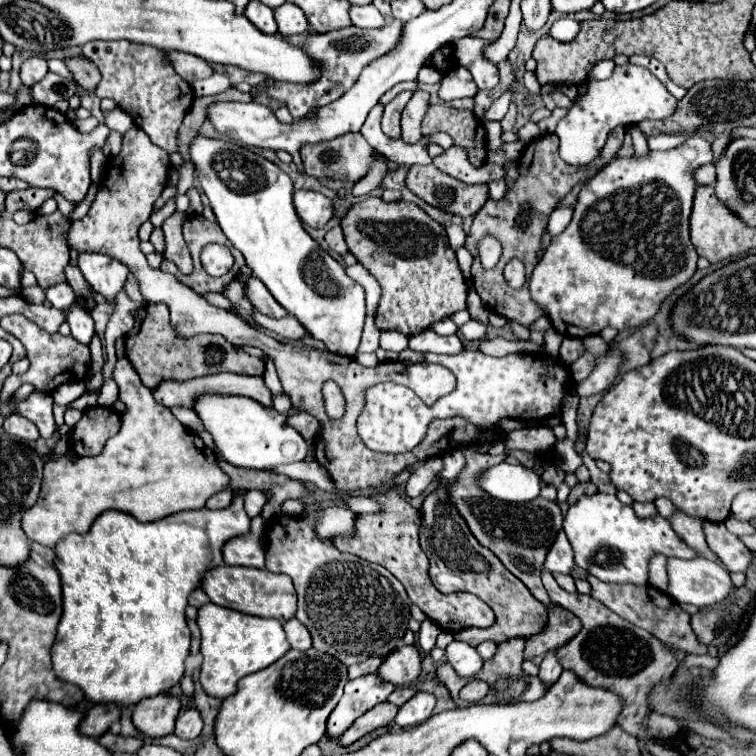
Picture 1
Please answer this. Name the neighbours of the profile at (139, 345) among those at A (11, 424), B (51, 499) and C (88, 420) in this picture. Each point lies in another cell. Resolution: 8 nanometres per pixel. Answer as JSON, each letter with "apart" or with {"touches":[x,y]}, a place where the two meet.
{"A":"apart","B":{"touches":[137,373]},"C":"apart"}

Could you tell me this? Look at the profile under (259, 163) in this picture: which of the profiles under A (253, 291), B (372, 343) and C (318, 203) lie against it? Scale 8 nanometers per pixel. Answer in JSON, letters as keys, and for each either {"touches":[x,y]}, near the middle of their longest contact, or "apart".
{"A":{"touches":[273,298]},"B":{"touches":[361,334]},"C":{"touches":[295,209]}}

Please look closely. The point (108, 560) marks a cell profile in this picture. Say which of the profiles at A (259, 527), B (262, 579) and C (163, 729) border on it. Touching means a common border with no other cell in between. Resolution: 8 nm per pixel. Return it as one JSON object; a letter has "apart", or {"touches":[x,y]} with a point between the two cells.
{"A":{"touches":[241,535]},"B":{"touches":[206,572]},"C":{"touches":[149,697]}}

